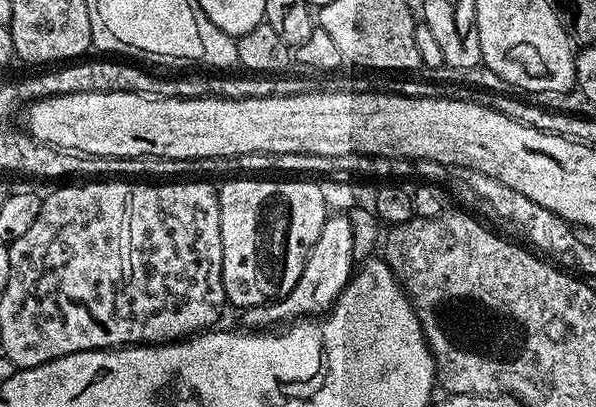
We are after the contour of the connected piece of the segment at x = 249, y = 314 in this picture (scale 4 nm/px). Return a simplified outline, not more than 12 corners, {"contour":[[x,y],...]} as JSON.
{"contour":[[328,215],[289,294],[251,330],[326,314],[356,268],[349,216]]}

